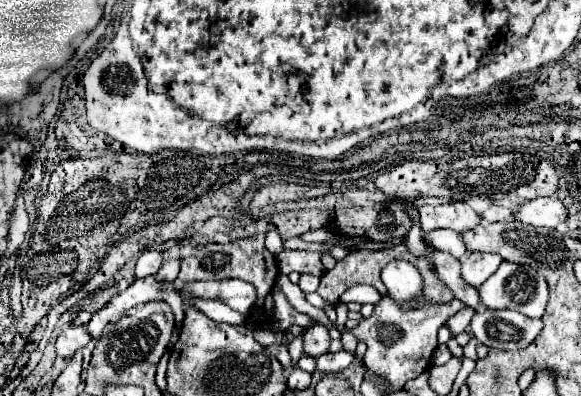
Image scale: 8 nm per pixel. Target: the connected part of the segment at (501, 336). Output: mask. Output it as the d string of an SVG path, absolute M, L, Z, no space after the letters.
M485 310L475 312L471 320L473 336L499 350L527 348L541 332L543 322L539 318L527 318L515 310Z

